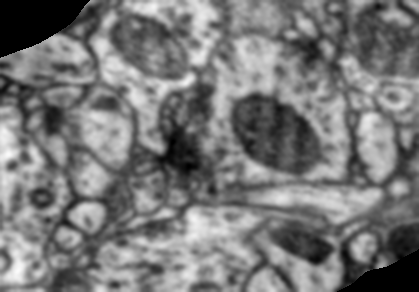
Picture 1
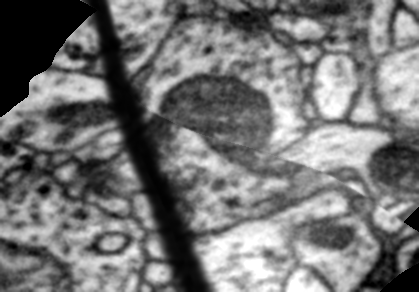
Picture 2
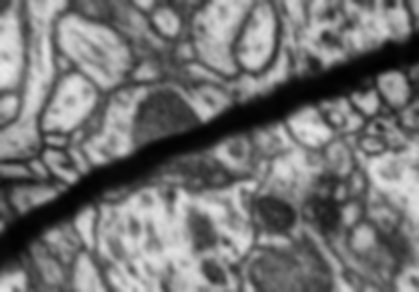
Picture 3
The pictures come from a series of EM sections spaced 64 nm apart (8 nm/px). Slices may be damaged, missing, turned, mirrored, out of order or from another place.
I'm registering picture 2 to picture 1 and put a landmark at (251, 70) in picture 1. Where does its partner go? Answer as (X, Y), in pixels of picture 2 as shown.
(190, 55)

